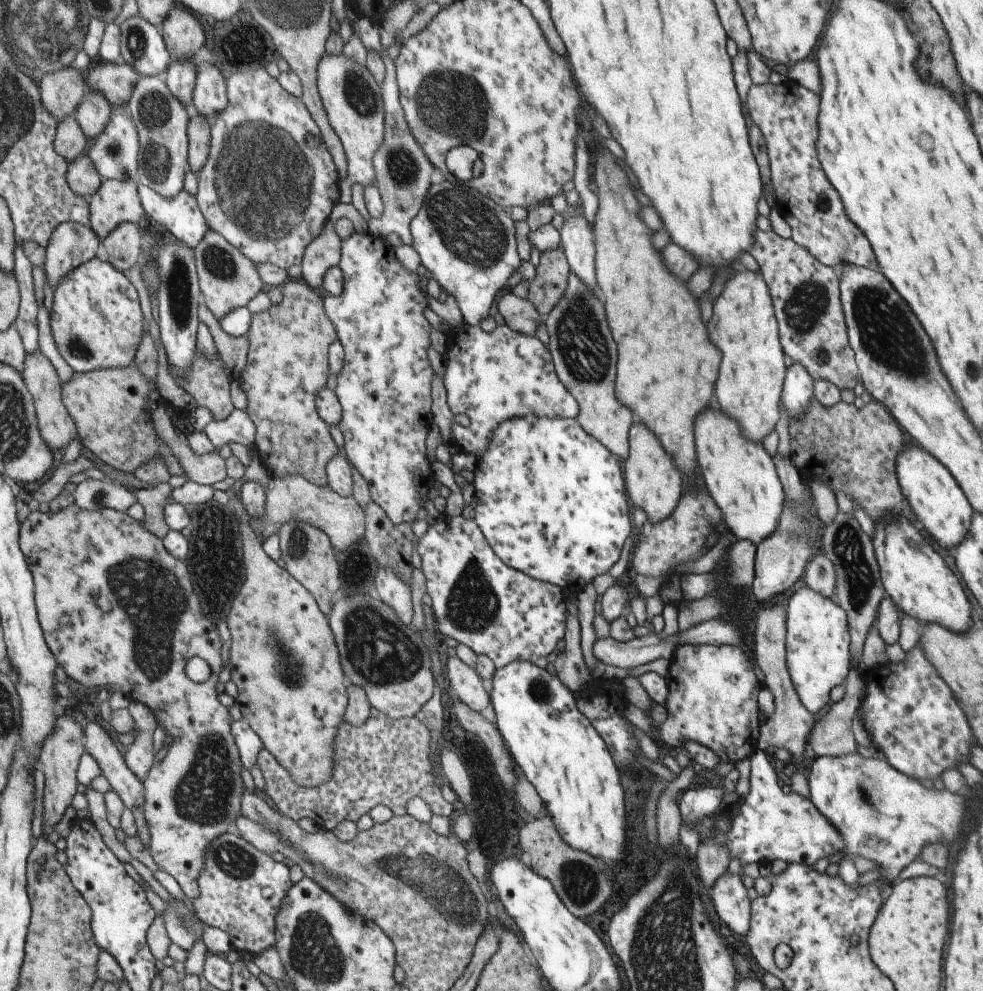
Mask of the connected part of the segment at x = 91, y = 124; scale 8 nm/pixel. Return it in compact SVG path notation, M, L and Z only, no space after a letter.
M87 90L83 98L72 117L85 138L91 142L95 136L101 134L101 130L105 130L109 117L113 113L113 107L99 92Z

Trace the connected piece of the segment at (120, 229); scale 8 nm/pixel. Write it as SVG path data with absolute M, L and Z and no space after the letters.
M136 223L118 224L103 238L101 246L107 252L107 262L115 270L124 273L139 258L139 252L143 248L142 231Z

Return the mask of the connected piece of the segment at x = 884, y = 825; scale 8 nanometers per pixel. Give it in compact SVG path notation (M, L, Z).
M857 752L841 756L817 756L809 761L806 779L811 804L819 810L823 818L827 818L827 822L831 822L831 826L843 838L845 848L841 850L841 860L838 862L836 874L851 890L859 886L857 882L859 874L853 864L857 856L875 862L879 870L878 880L890 887L897 881L899 872L919 856L923 846L938 844L940 840L951 840L961 830L965 814L965 798L961 794L951 794L945 789L929 790L916 779L897 772L883 760L864 758Z

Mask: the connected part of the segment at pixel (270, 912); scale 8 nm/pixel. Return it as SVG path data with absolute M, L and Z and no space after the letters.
M225 833L205 848L203 868L197 874L199 896L191 906L203 924L219 928L227 934L231 947L253 957L274 945L274 916L291 885L288 863L274 861L240 835Z

